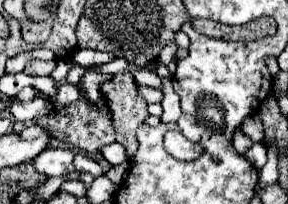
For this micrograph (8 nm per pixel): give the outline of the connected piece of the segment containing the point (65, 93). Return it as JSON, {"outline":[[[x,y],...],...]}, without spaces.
{"outline":[[[63,85],[59,91],[57,91],[57,95],[55,95],[55,99],[51,101],[53,103],[53,107],[55,109],[63,109],[63,107],[67,107],[69,103],[73,103],[73,101],[77,101],[79,99],[79,91],[77,91],[77,87],[73,87],[73,85]]]}

